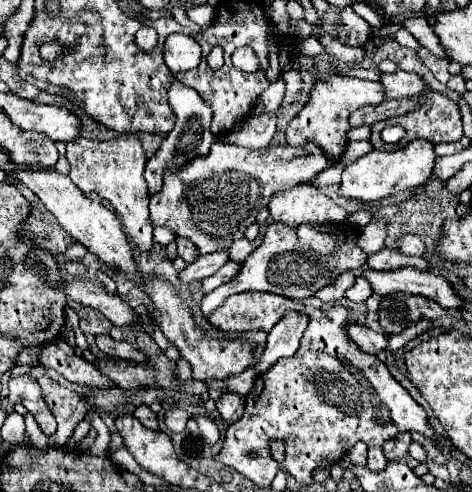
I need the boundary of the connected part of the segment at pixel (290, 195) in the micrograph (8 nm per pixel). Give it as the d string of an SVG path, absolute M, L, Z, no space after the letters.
M298 184L292 190L276 192L268 204L270 218L290 228L300 224L322 224L322 222L342 222L346 220L346 210L334 204L332 198L324 196L312 184Z

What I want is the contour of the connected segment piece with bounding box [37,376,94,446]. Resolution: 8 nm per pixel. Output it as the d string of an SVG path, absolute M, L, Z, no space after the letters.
M47 376L37 379L45 396L45 401L52 412L58 424L56 434L48 440L50 446L64 446L66 438L72 436L76 424L84 418L86 412L94 410L88 402L82 402L78 392L72 392L68 388L62 388Z

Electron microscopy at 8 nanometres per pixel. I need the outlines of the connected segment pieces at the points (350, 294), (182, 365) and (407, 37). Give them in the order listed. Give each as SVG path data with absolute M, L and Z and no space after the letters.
M358 278L358 280L356 280L356 286L350 286L344 296L346 296L348 300L352 300L352 302L364 302L370 294L372 294L370 284L368 284L364 278Z
M180 358L180 360L176 362L174 376L176 376L176 380L180 380L180 382L186 382L186 380L190 380L190 378L192 378L192 376L190 376L190 364L188 364L188 360Z
M400 28L400 30L394 34L394 38L396 38L402 46L408 46L408 48L412 48L412 50L420 50L420 48L422 48L422 44L420 44L406 28Z

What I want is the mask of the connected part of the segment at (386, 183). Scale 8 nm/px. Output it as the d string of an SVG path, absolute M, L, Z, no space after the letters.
M412 140L404 148L396 152L384 152L384 150L372 150L358 158L354 164L344 168L342 184L338 194L350 200L382 200L390 194L414 188L418 184L424 184L432 176L432 168L436 164L436 152L434 144L428 144L426 140Z

